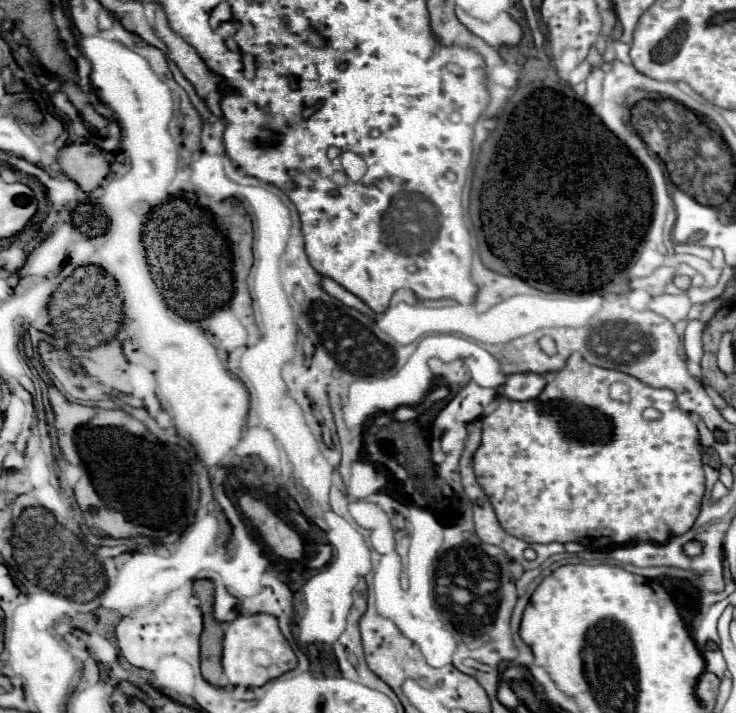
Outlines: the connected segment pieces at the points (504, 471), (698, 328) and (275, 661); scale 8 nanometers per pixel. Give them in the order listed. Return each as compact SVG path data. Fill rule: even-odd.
M574 353L568 359L568 363L562 371L554 373L554 377L548 381L548 385L536 399L512 401L504 395L498 397L498 407L482 421L482 441L474 455L474 473L476 473L478 483L482 485L484 493L488 495L488 499L498 515L500 525L510 535L514 535L526 543L576 541L576 543L580 543L588 549L594 549L594 551L604 549L608 545L624 545L624 543L632 543L632 541L648 541L648 543L664 545L670 539L692 529L692 525L700 513L700 505L702 505L702 497L704 497L702 445L700 445L698 429L686 411L672 407L672 391L670 389L652 389L646 383L642 383L636 377L630 377L622 371L612 371L612 369L604 369L598 365L590 365L578 353ZM618 381L630 385L630 401L626 401L626 403L614 401L610 397L610 385L618 383Z
M690 321L684 333L684 349L686 349L686 359L692 363L700 363L702 361L702 343L700 343L700 335L702 335L704 323L700 321Z
M268 613L240 615L230 623L224 623L224 653L222 667L230 685L260 687L270 679L280 677L286 671L292 671L298 665L298 659L288 645L286 637L278 627L278 619Z

